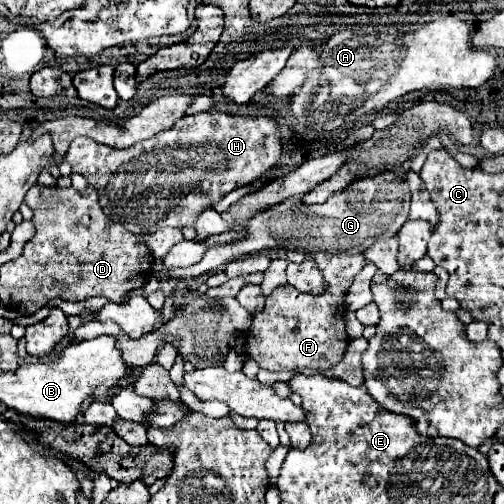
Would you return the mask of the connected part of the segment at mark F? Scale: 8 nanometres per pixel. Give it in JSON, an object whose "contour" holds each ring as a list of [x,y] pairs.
{"contour":[[[327,254],[317,260],[319,270],[325,278],[325,292],[309,294],[299,292],[293,286],[285,284],[273,290],[271,296],[265,300],[263,312],[253,316],[251,328],[245,332],[245,346],[241,352],[229,348],[223,368],[229,372],[241,370],[245,360],[255,360],[261,368],[271,372],[279,370],[301,370],[301,368],[315,368],[327,370],[341,362],[349,336],[345,332],[345,296],[357,272],[367,264],[363,254]]]}

